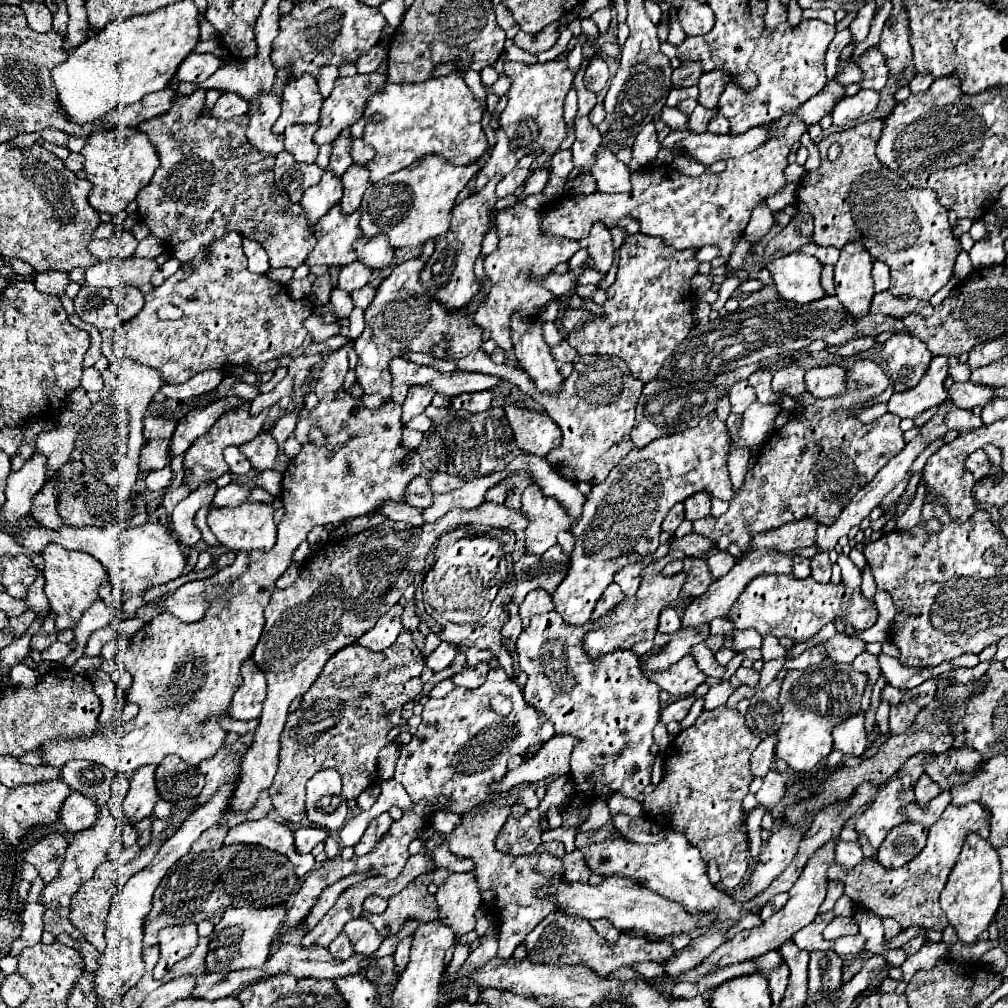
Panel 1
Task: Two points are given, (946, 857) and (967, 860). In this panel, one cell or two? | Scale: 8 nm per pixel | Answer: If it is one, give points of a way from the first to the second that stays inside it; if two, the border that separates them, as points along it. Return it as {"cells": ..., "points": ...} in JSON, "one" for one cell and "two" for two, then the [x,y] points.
{"cells":"two","points":[[949,924],[946,913],[940,907],[939,898],[958,860],[962,845],[969,834],[974,833],[981,835],[985,840],[989,840]]}

